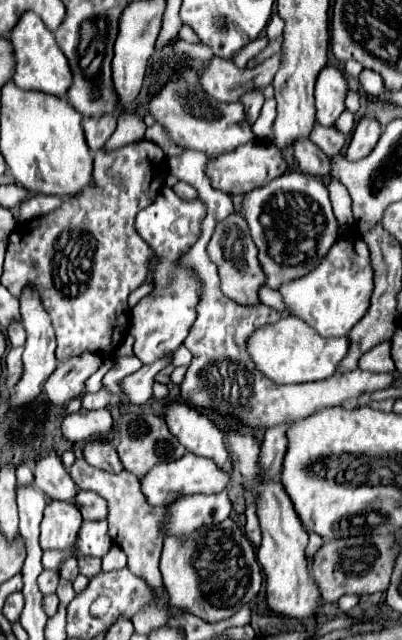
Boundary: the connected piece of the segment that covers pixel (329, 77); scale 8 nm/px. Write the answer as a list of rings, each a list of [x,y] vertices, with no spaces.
[[[326,66],[318,74],[314,100],[316,100],[316,120],[322,126],[332,126],[338,116],[346,110],[344,100],[348,94],[348,80],[336,66]]]

